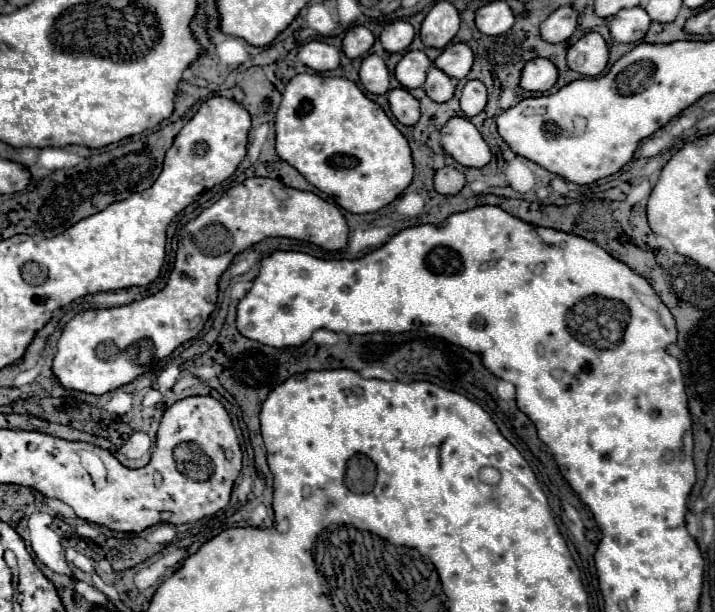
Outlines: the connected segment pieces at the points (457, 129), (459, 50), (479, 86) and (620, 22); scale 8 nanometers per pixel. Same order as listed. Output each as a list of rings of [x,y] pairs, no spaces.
[[[452,117],[442,127],[442,147],[466,167],[484,167],[490,161],[488,145],[466,117]]]
[[[452,43],[448,45],[442,55],[434,61],[434,65],[438,69],[442,69],[446,75],[454,77],[454,79],[464,79],[474,63],[474,55],[472,49],[466,43]]]
[[[468,81],[462,89],[460,97],[460,107],[466,117],[478,115],[486,107],[486,87],[482,81]]]
[[[642,7],[622,9],[610,21],[610,33],[622,43],[640,43],[650,25],[650,17]]]

